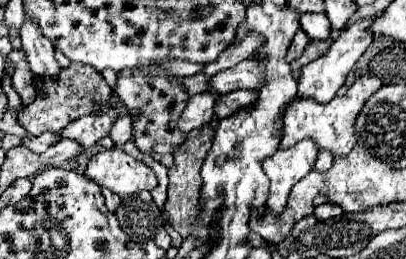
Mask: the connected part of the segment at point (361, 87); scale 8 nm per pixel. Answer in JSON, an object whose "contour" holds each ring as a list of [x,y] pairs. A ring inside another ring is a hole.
{"contour":[[[364,75],[352,83],[352,87],[342,97],[334,97],[328,103],[314,103],[314,99],[298,99],[294,101],[284,115],[284,135],[280,141],[280,149],[288,149],[296,145],[298,141],[310,137],[316,141],[318,149],[326,149],[332,155],[348,155],[350,149],[356,145],[354,137],[354,125],[356,115],[360,115],[364,103],[370,95],[374,95],[380,87],[384,87],[384,81],[374,75]]]}

